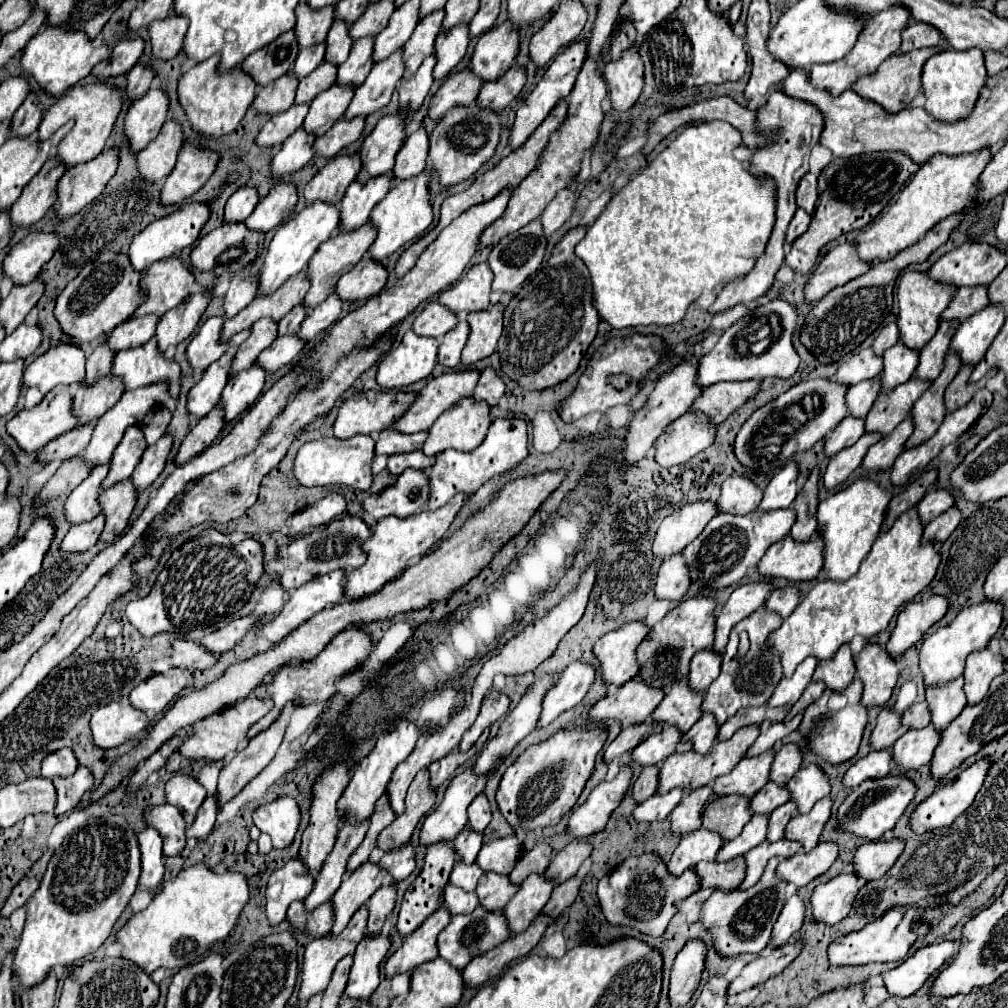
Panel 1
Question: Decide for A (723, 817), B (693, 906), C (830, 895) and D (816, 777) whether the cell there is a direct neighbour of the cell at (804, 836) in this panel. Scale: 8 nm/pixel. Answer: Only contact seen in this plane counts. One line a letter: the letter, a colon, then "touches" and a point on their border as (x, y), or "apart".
A: apart
B: apart
C: apart
D: touches (812, 805)

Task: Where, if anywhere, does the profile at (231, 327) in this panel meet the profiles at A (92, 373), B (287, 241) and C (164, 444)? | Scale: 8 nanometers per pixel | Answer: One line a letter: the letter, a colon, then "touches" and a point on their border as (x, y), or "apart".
A: apart
B: touches (279, 287)
C: apart

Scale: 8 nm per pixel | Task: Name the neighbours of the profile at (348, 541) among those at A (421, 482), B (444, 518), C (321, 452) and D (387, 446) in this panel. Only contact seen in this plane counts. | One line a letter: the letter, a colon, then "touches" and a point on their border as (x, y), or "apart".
A: touches (366, 522)
B: touches (364, 550)
C: apart
D: apart

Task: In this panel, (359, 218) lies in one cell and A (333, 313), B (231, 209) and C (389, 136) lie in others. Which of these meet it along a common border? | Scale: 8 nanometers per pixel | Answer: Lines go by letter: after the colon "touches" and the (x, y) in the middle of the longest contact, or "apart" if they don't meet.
A: apart
B: apart
C: touches (373, 178)

